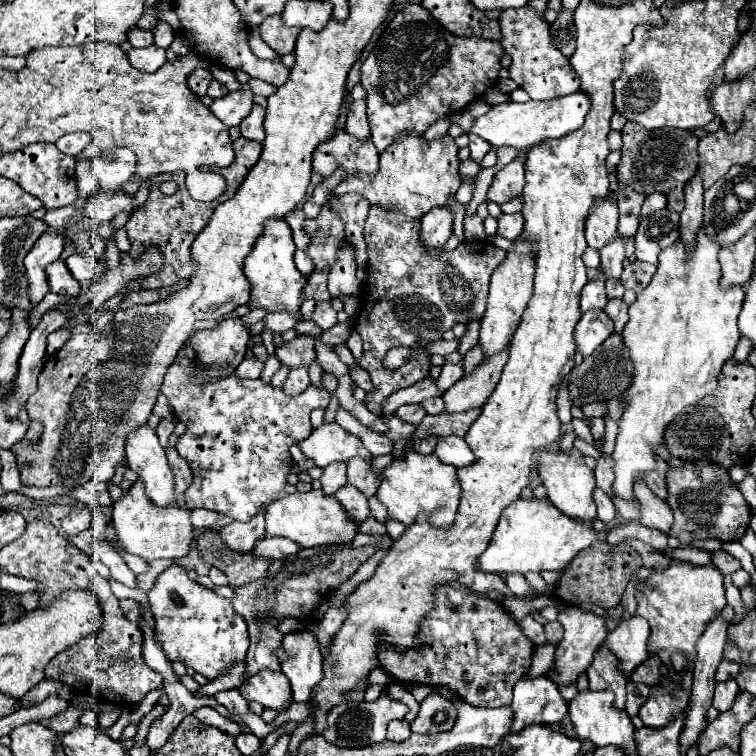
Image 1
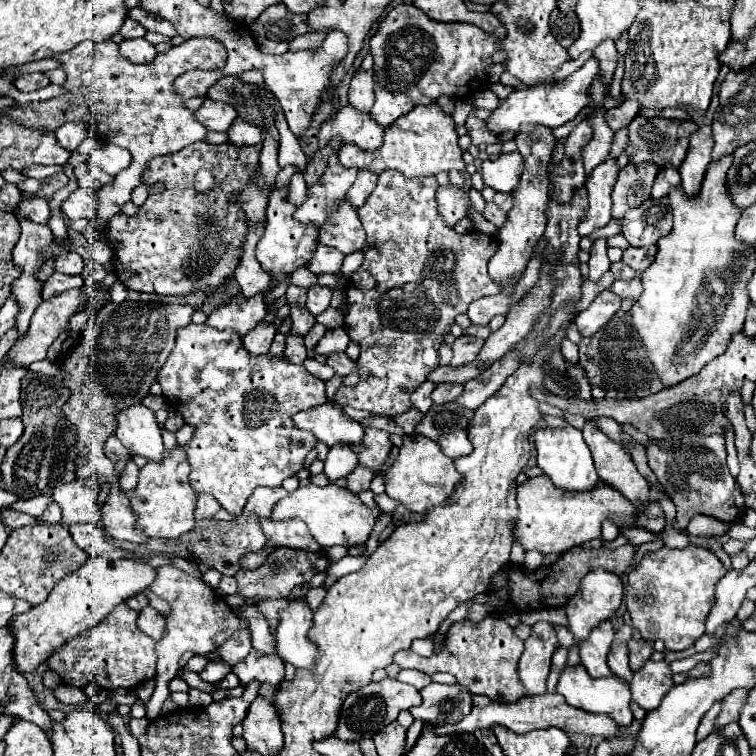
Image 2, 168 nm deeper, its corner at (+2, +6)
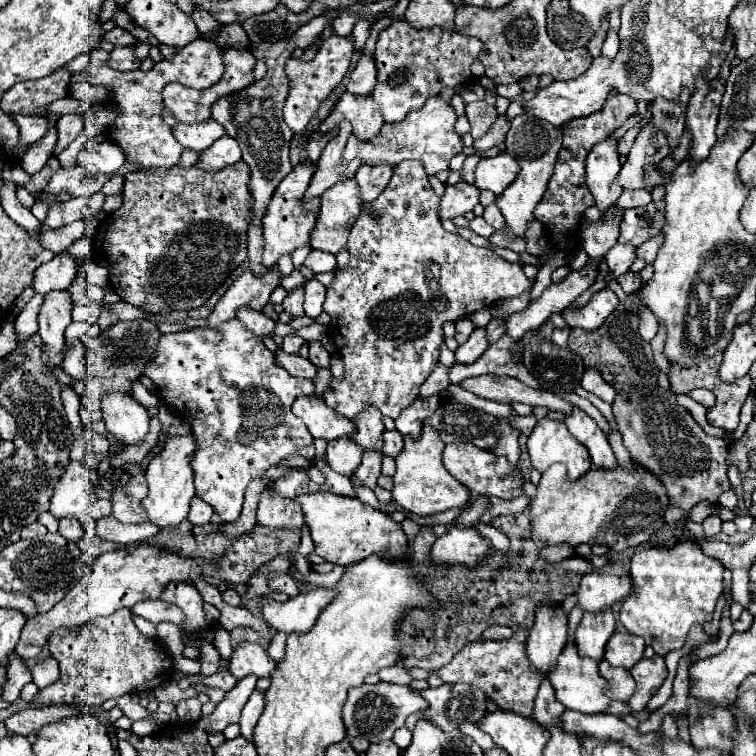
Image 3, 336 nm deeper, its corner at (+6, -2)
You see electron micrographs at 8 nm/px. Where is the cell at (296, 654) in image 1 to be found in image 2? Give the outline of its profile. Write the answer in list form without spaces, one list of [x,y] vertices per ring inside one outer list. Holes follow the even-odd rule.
[[[290,600],[290,606],[280,612],[280,624],[276,628],[276,648],[278,648],[278,656],[284,662],[290,662],[294,668],[306,668],[312,670],[314,662],[316,662],[316,654],[318,654],[318,646],[312,644],[312,640],[308,638],[308,630],[312,626],[312,610],[308,608],[306,600]]]

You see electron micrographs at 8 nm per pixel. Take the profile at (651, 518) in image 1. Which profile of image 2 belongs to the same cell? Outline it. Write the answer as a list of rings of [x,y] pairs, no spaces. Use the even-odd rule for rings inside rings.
[[[586,422],[582,434],[592,452],[600,480],[616,488],[630,502],[640,502],[644,506],[650,504],[648,484],[636,470],[632,458],[626,452],[622,452],[622,448],[616,442],[608,440],[608,436],[602,434],[594,422]]]

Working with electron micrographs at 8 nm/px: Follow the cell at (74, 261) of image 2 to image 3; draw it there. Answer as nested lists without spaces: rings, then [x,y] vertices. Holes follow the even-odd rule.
[[[58,254],[50,262],[42,264],[34,272],[34,292],[48,294],[52,290],[68,290],[76,276],[76,260],[68,254]]]

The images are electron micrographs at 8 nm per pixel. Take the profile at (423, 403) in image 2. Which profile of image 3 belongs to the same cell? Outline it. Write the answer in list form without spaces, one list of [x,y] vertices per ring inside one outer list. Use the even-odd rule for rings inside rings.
[[[438,364],[438,366],[434,368],[434,372],[430,374],[430,378],[422,384],[420,396],[422,396],[422,398],[438,396],[438,394],[442,394],[442,392],[446,390],[448,384],[450,384],[450,380],[448,380],[448,368],[442,366],[442,364]]]

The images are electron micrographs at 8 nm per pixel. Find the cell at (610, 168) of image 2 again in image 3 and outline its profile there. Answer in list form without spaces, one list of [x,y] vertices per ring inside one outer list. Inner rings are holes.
[[[606,138],[598,142],[586,160],[586,184],[590,186],[592,196],[596,198],[596,208],[606,210],[616,204],[622,194],[622,186],[618,184],[618,142],[614,138]]]

